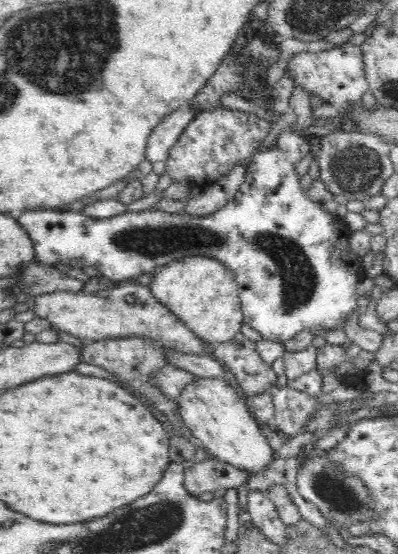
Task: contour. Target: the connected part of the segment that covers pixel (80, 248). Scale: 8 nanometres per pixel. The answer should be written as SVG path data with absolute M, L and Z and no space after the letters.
M289 128L284 129L277 137L277 144L268 147L265 152L259 151L253 156L251 164L247 167L245 182L240 186L240 190L231 202L221 207L216 213L203 217L187 217L182 212L151 212L149 210L143 211L125 211L117 216L111 218L89 218L80 211L75 210L48 210L48 209L35 209L21 212L18 216L18 223L30 236L31 241L35 247L36 258L43 264L65 264L65 266L79 267L93 266L97 269L98 276L113 281L128 282L137 276L153 272L165 264L181 260L183 257L188 256L206 256L209 258L217 259L222 262L227 268L230 268L235 275L235 280L238 286L238 297L240 298L241 312L244 316L244 324L251 326L257 334L261 334L265 340L273 340L273 342L285 343L291 340L296 334L304 330L311 330L317 335L325 335L329 330L339 330L345 323L345 316L357 313L357 297L356 285L363 278L361 273L362 259L349 249L349 232L347 232L347 225L343 223L341 218L325 211L321 207L321 202L315 202L310 199L306 192L301 188L300 178L296 170L296 165L307 156L310 152L308 142L297 132L293 133Z

